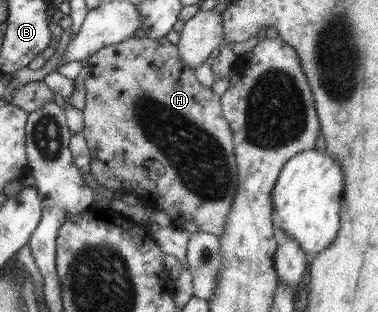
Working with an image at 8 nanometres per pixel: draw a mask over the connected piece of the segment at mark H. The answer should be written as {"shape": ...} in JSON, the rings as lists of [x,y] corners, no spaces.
{"shape":[[[132,36],[121,43],[112,43],[100,47],[87,58],[84,72],[85,105],[81,110],[83,126],[80,133],[84,136],[88,147],[90,157],[88,165],[96,182],[104,188],[120,193],[134,192],[138,198],[150,207],[165,211],[170,219],[171,226],[181,227],[189,233],[200,231],[219,237],[223,231],[225,216],[232,204],[237,185],[237,164],[235,163],[229,124],[222,116],[219,96],[214,94],[211,88],[203,87],[198,83],[193,70],[181,62],[177,48],[165,36],[158,40]]]}

